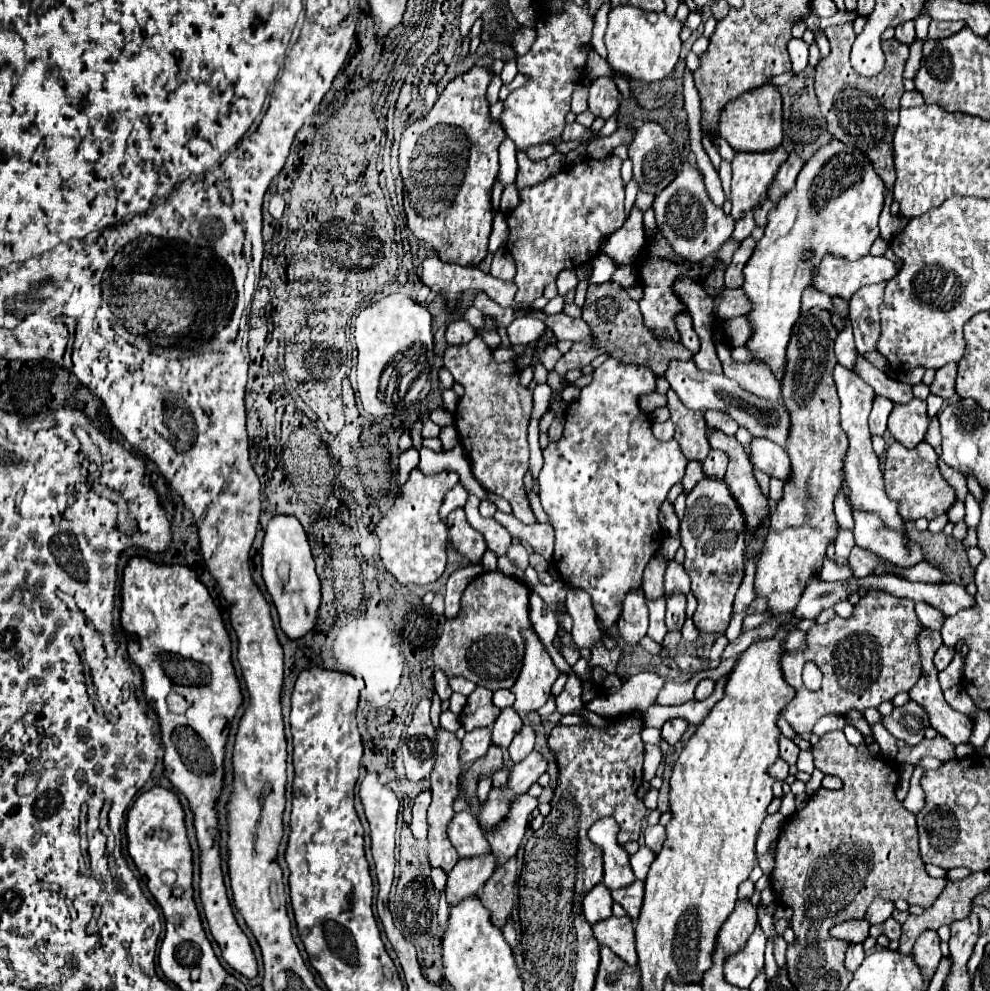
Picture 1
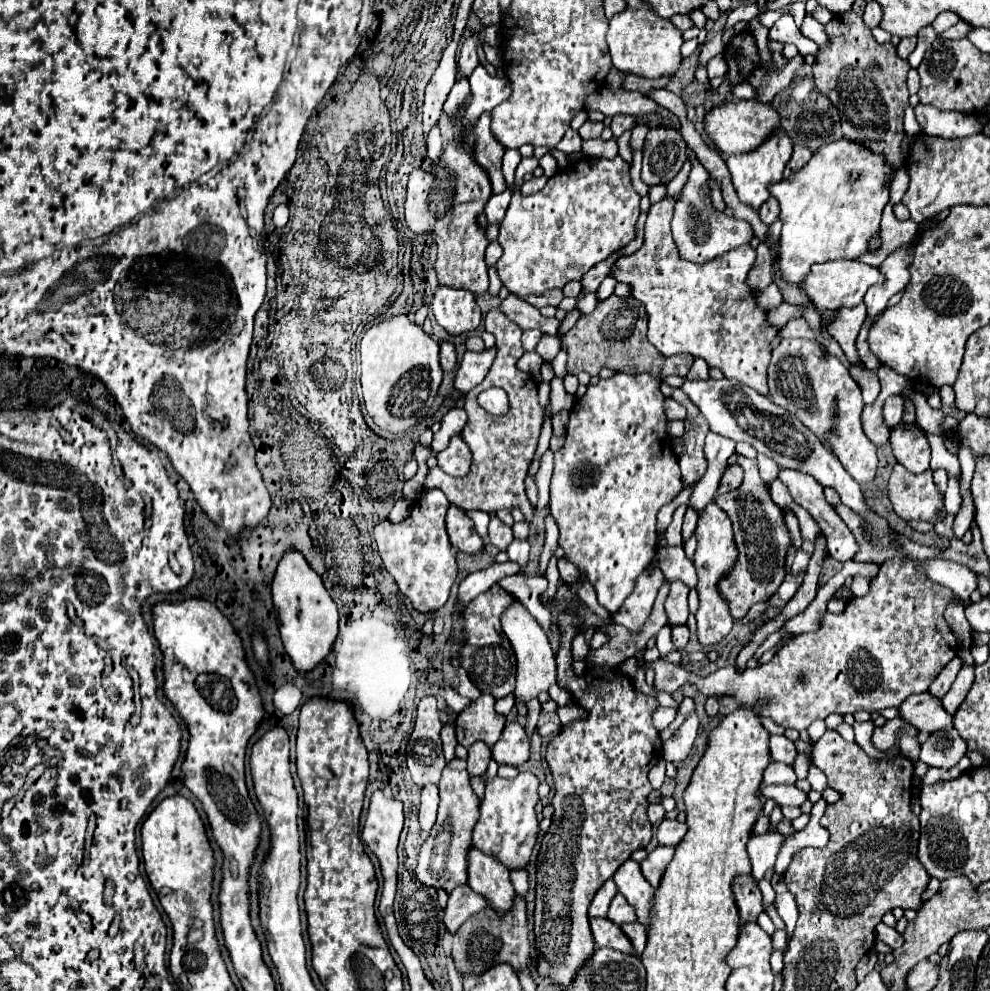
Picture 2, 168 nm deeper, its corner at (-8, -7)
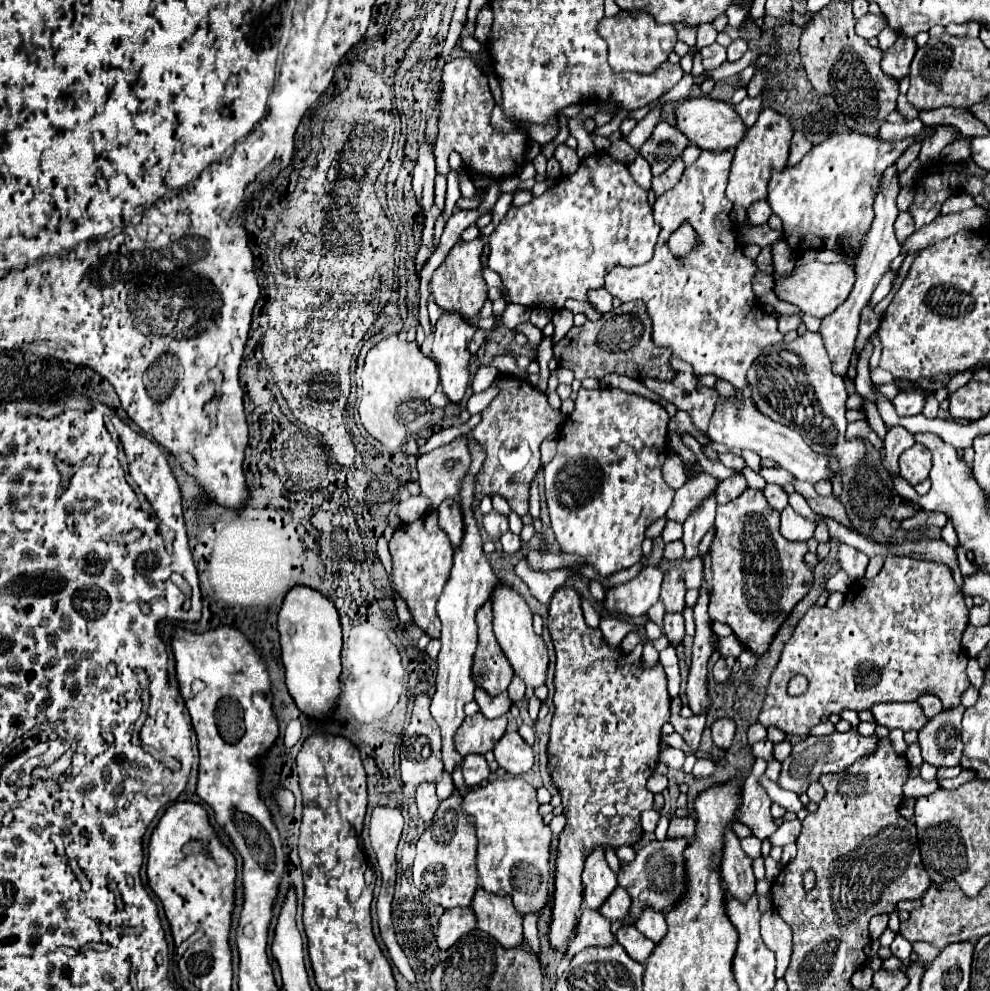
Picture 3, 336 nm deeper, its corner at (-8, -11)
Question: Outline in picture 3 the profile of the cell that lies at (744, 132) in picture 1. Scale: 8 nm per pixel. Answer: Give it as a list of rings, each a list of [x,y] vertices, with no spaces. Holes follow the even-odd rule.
[[[699,96],[693,100],[683,100],[675,108],[677,116],[677,128],[691,140],[695,142],[701,150],[711,150],[711,152],[723,152],[729,148],[735,148],[739,140],[747,134],[747,126],[743,124],[741,116],[735,112],[735,108],[729,102],[713,100],[709,96]]]

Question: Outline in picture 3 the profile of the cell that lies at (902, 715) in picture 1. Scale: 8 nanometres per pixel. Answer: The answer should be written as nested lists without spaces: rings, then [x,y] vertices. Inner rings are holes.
[[[849,730],[845,734],[835,732],[831,736],[807,736],[799,744],[795,744],[789,758],[783,760],[779,786],[785,790],[791,790],[795,794],[803,794],[803,792],[807,792],[807,786],[813,780],[817,780],[821,774],[845,772],[855,760],[875,754],[877,746],[879,746],[879,736],[875,736],[875,734],[873,736],[861,736],[855,730]]]

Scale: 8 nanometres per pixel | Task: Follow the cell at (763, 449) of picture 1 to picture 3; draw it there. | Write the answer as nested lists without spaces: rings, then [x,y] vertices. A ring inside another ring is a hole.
[[[839,544],[839,564],[841,564],[841,570],[845,570],[849,574],[849,580],[861,580],[863,574],[865,574],[865,568],[867,568],[867,562],[869,562],[869,556],[865,556],[863,552],[855,550],[853,546],[849,544]]]

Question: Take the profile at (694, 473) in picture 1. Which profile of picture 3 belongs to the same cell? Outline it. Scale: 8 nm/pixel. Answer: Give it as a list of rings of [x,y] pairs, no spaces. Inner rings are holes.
[[[675,540],[675,542],[665,544],[665,552],[663,552],[663,556],[665,556],[667,560],[677,560],[677,558],[683,558],[683,554],[685,554],[683,540]]]

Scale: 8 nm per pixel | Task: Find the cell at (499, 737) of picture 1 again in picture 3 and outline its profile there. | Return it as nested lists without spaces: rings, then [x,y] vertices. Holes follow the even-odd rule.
[[[517,732],[503,734],[503,738],[493,748],[493,754],[499,766],[513,776],[523,774],[533,766],[533,750]]]

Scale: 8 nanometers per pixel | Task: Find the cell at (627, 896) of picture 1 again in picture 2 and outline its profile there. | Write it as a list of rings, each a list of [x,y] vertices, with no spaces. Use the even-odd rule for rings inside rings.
[[[615,894],[615,900],[611,900],[611,906],[609,906],[609,912],[607,912],[607,918],[615,924],[625,924],[625,922],[633,922],[635,920],[635,912],[633,908],[627,904],[625,896],[623,894]]]

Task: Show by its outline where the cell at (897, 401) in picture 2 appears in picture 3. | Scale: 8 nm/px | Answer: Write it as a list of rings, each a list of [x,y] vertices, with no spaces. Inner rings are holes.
[[[899,392],[893,400],[893,406],[899,416],[915,416],[923,410],[923,394],[921,392]]]

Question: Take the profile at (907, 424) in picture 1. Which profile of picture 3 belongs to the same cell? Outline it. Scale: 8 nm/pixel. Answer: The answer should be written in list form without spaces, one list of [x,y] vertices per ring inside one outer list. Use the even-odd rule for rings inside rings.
[[[913,444],[899,456],[899,470],[911,486],[921,484],[931,470],[931,452],[923,444]]]

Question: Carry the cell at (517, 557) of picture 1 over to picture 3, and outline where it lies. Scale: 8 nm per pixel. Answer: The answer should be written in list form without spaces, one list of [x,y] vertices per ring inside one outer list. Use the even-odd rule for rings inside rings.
[[[507,532],[507,534],[501,538],[501,546],[503,546],[503,552],[505,552],[505,554],[513,556],[513,554],[517,554],[517,552],[521,550],[521,538],[519,538],[517,534],[513,534],[513,532]]]

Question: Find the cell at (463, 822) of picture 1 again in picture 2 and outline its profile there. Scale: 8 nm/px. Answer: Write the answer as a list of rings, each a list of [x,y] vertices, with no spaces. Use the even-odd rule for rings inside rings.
[[[477,848],[469,850],[469,882],[473,892],[487,898],[489,906],[497,916],[505,916],[513,908],[515,888],[509,880],[509,870],[493,860],[493,856],[483,856]]]

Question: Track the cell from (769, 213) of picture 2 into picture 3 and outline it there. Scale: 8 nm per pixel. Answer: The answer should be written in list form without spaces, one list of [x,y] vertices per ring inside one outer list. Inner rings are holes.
[[[759,200],[759,202],[755,202],[753,206],[749,206],[747,214],[749,214],[749,222],[757,226],[757,224],[767,224],[767,220],[769,220],[769,216],[771,216],[773,212],[771,212],[767,200]]]

